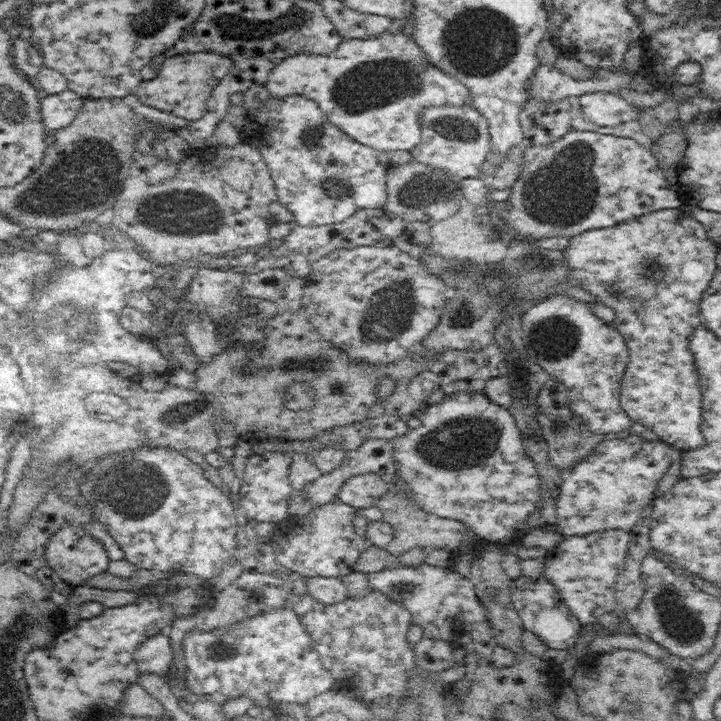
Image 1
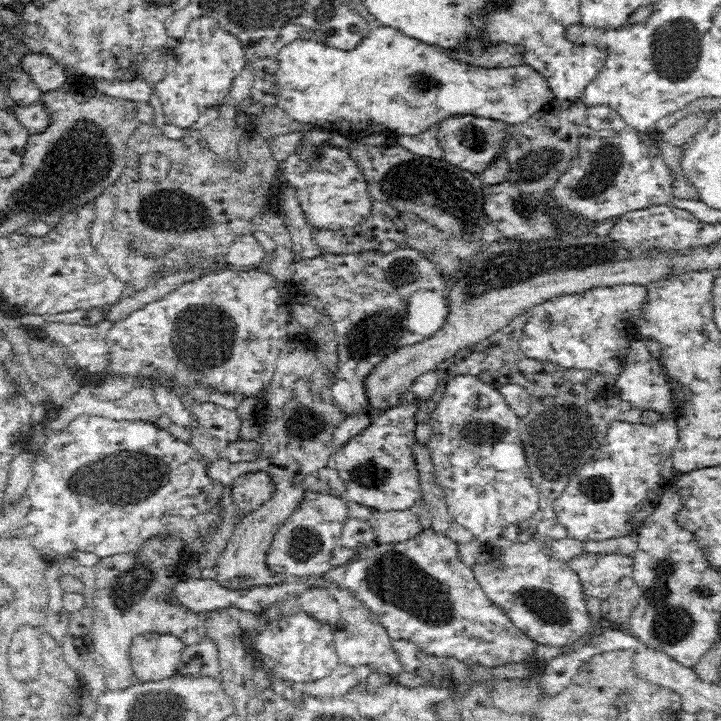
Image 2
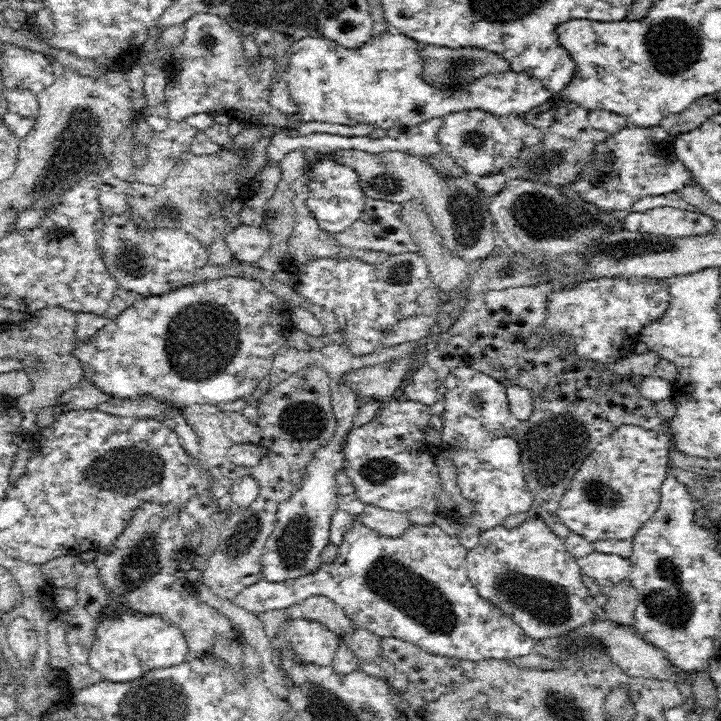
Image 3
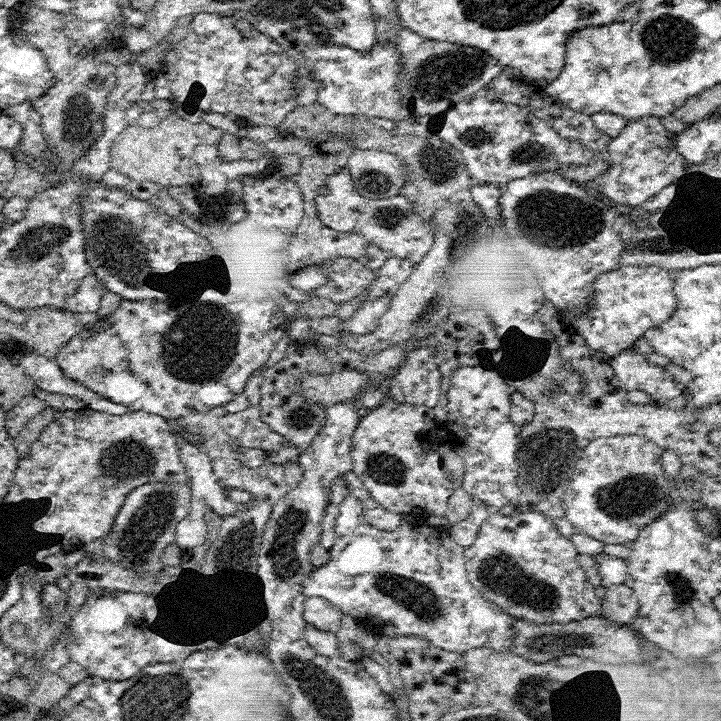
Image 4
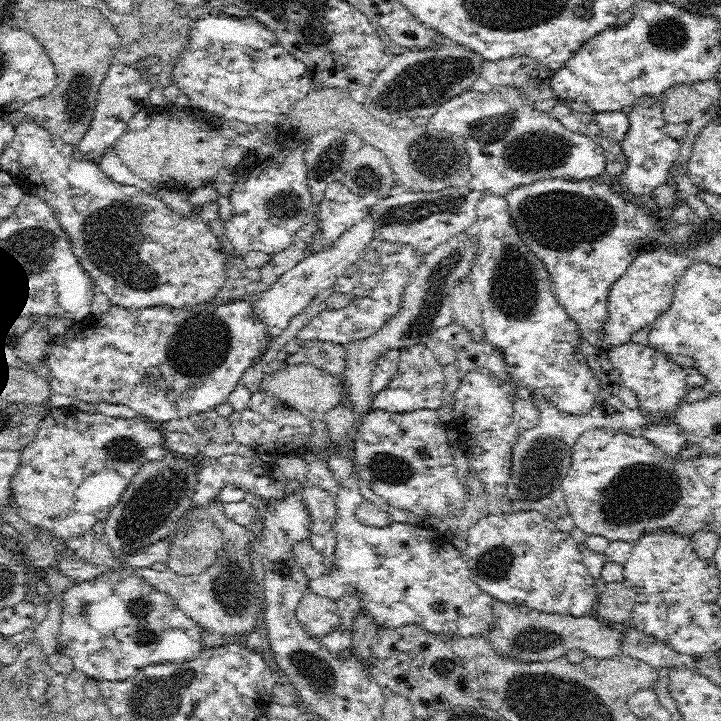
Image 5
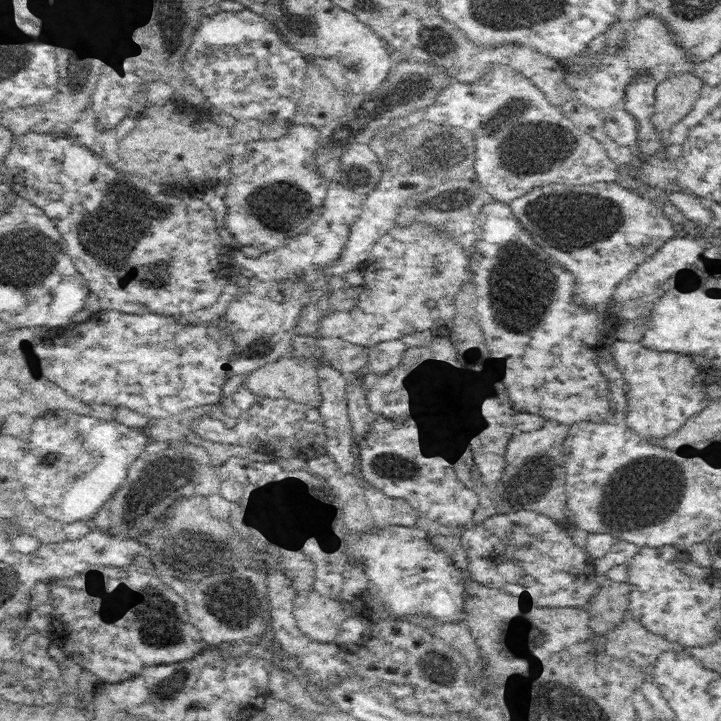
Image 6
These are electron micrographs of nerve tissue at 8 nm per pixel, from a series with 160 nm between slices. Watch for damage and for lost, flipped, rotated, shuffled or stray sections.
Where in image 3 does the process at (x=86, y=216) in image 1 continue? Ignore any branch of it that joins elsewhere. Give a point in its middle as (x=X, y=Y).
(x=80, y=116)

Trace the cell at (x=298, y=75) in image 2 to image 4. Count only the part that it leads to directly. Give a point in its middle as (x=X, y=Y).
(x=354, y=83)

